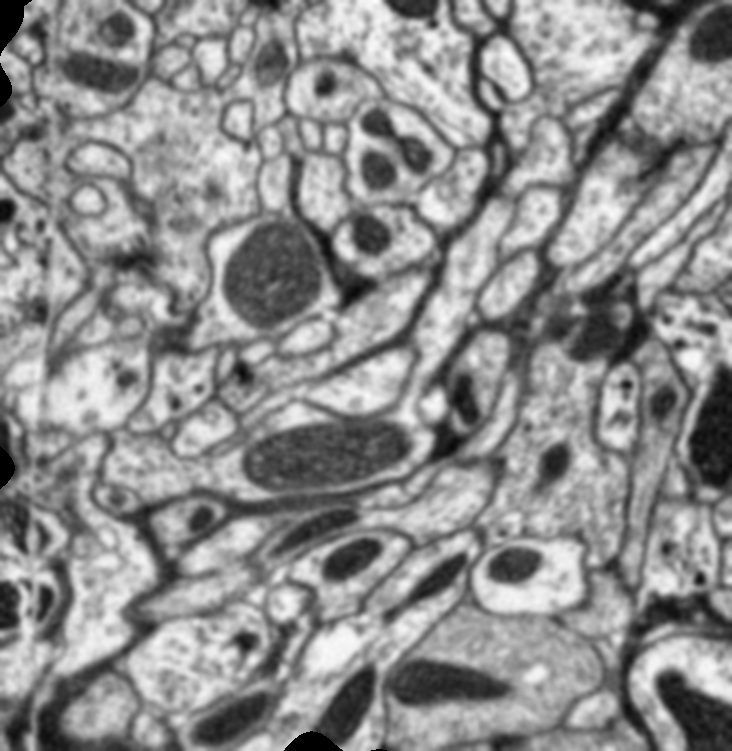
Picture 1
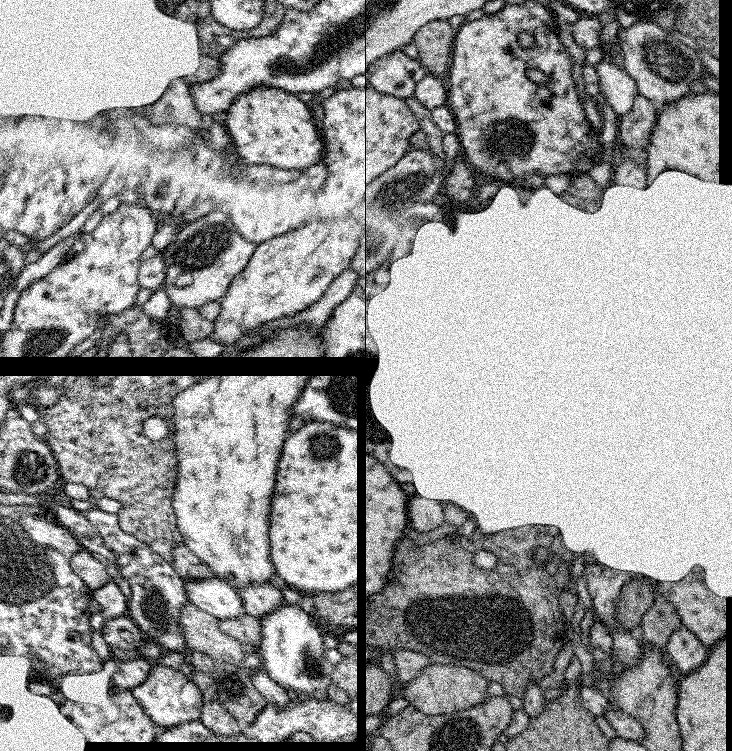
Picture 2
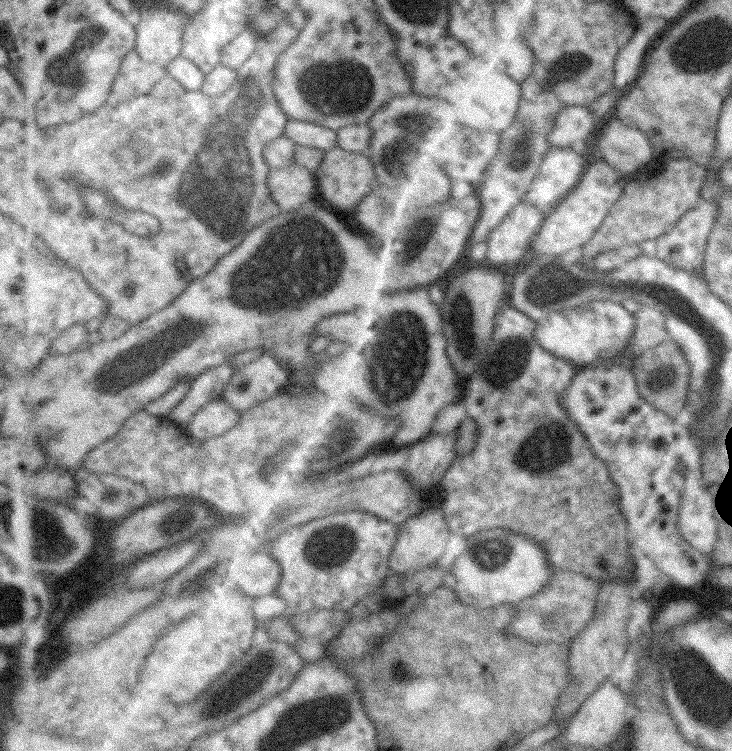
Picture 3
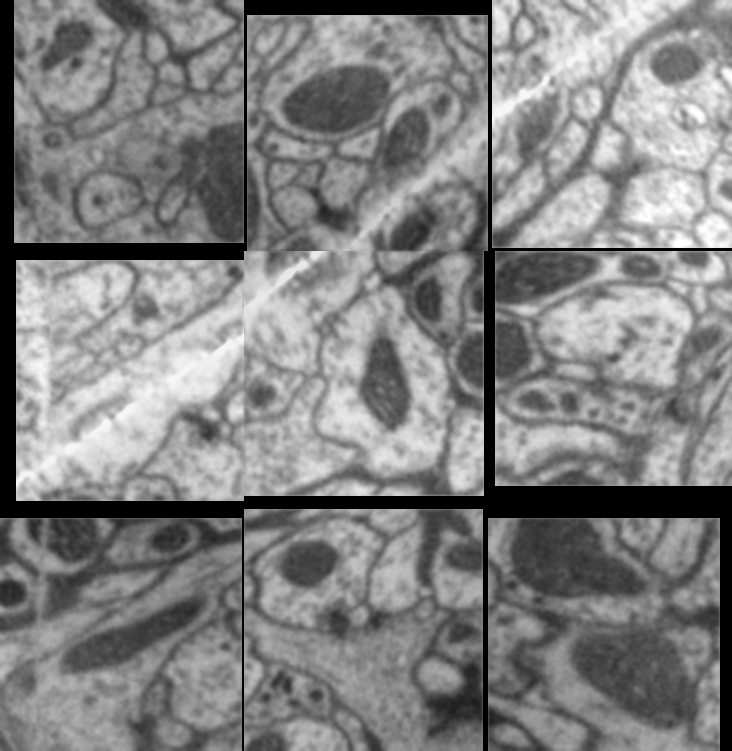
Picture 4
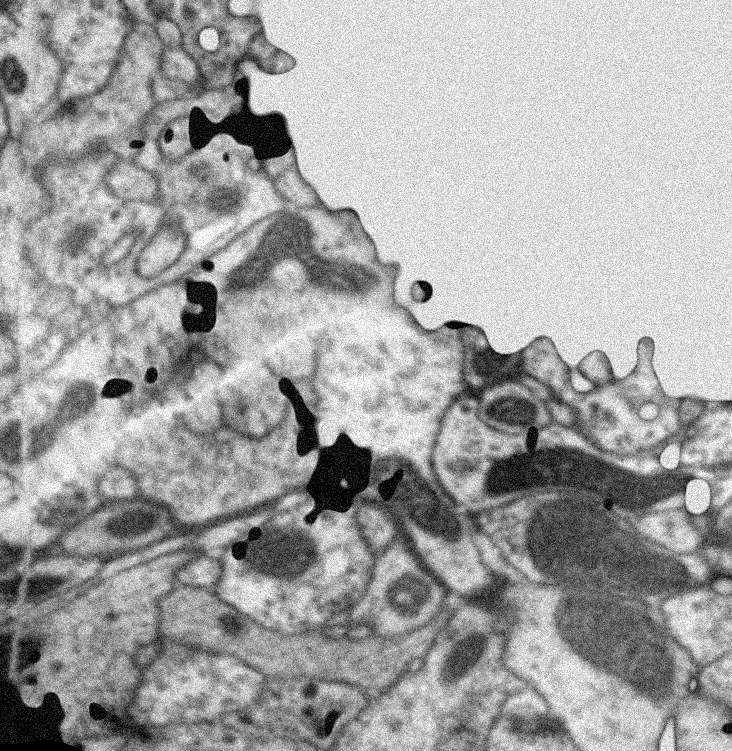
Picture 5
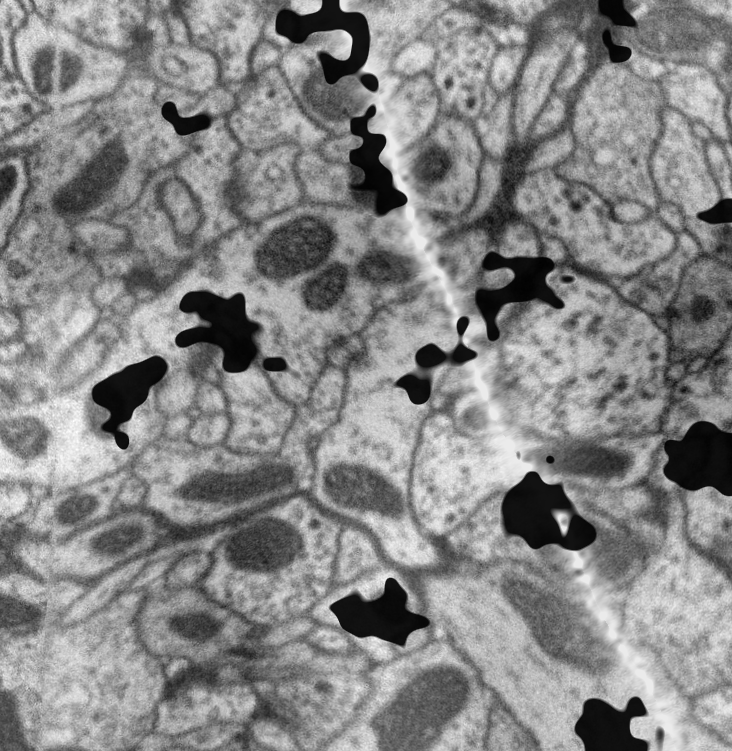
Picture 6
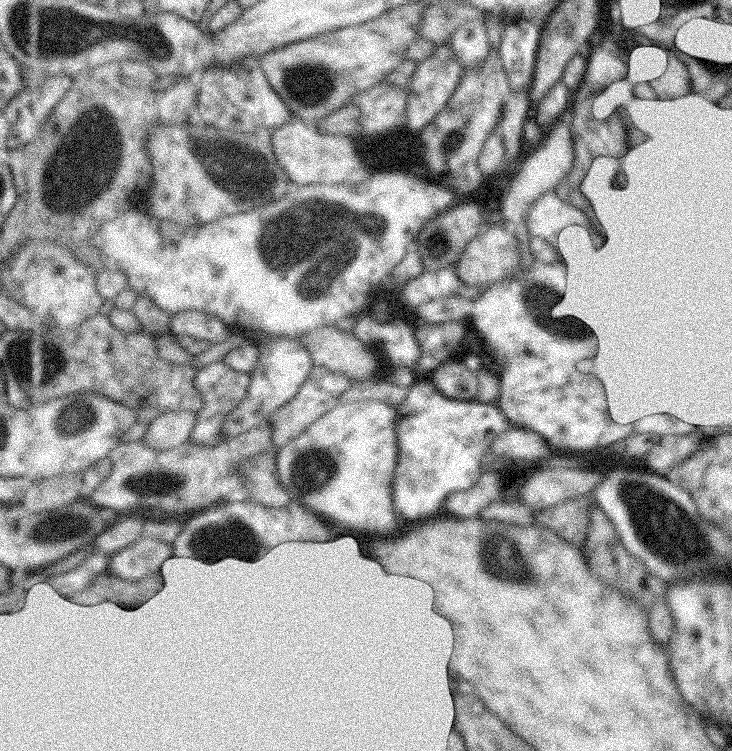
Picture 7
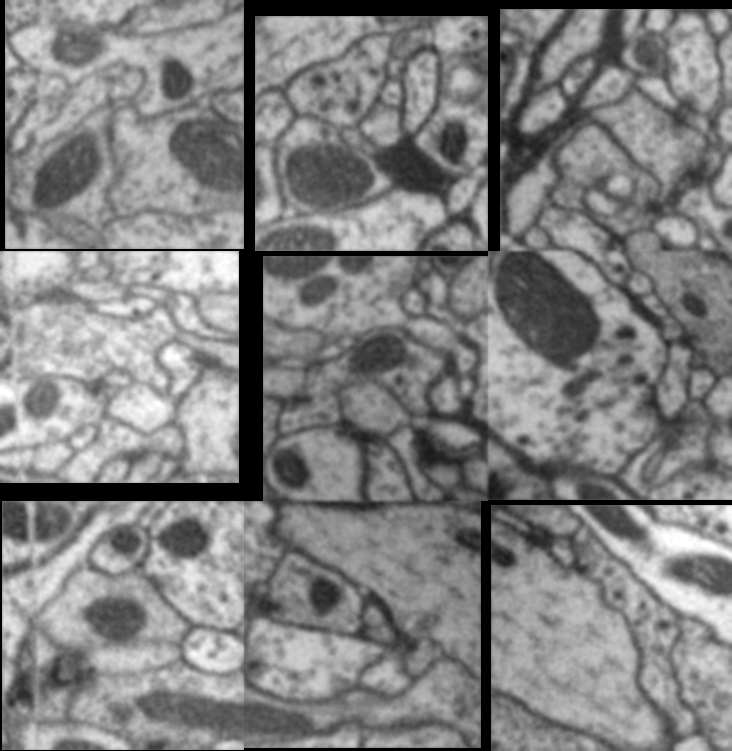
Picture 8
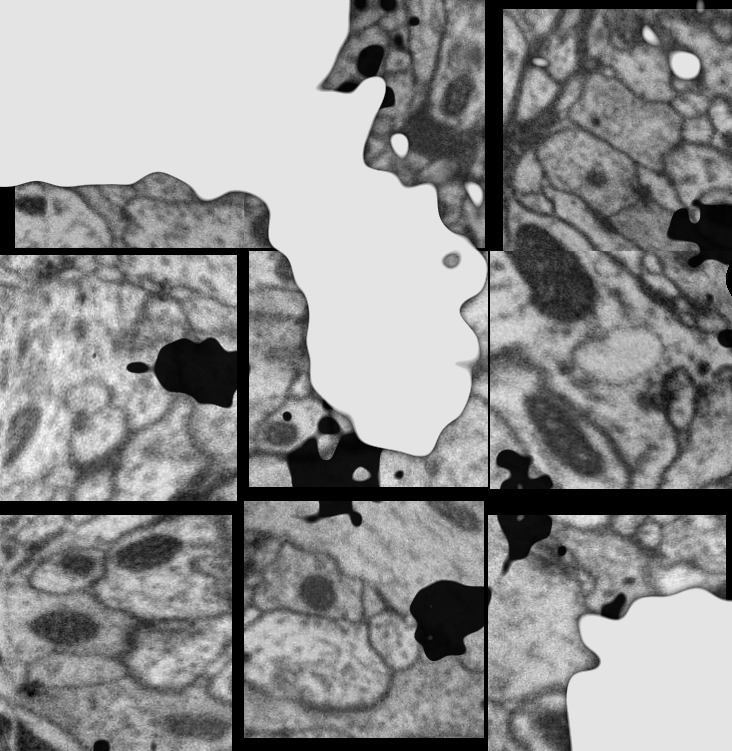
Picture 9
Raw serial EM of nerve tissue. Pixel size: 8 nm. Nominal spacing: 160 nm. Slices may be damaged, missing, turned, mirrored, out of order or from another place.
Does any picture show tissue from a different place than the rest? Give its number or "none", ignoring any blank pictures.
2

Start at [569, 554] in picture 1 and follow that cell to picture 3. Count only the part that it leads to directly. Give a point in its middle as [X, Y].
[503, 570]

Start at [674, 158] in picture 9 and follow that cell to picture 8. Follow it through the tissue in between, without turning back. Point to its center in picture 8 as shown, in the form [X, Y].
[678, 230]

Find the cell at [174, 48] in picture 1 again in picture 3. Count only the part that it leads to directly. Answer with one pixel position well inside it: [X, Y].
[136, 77]

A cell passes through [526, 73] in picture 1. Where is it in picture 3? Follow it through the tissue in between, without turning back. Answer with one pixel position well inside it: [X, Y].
[521, 58]

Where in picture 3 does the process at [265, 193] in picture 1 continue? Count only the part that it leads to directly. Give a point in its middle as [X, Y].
[291, 192]

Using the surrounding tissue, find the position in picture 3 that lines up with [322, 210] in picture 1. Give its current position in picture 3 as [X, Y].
[330, 204]

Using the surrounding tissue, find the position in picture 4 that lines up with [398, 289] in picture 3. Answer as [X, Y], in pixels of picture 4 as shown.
[375, 297]

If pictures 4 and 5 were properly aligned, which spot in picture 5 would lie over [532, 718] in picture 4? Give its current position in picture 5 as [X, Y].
[553, 706]

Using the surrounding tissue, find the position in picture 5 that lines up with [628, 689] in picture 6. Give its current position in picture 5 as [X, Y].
[637, 661]

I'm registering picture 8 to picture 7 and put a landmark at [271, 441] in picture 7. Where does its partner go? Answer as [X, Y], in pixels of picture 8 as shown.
[273, 444]

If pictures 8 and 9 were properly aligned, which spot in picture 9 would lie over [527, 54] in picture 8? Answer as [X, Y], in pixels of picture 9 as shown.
[535, 50]

